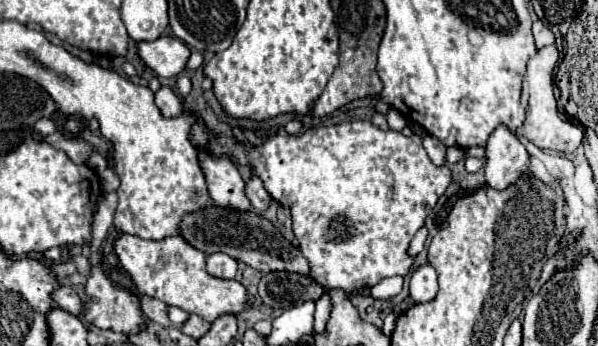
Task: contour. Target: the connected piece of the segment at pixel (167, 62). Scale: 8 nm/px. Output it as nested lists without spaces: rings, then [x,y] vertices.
[[[160,36],[152,42],[136,42],[136,50],[140,60],[162,78],[178,76],[184,70],[186,60],[190,56],[188,46],[172,36]]]

